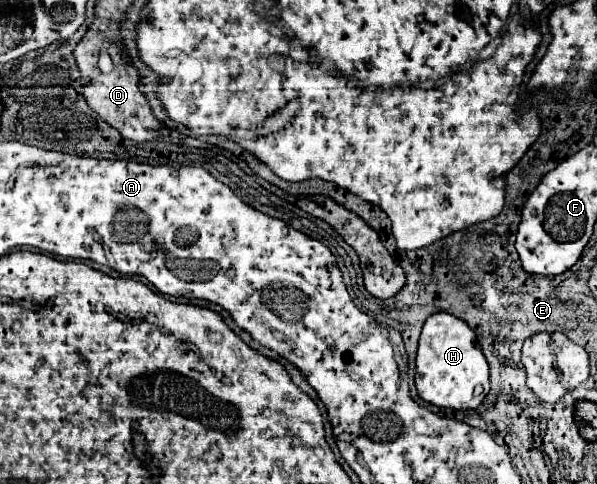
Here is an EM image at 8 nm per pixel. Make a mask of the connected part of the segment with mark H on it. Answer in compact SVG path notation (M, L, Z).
M448 312L432 314L422 328L416 358L416 390L418 396L434 406L452 410L478 408L482 396L474 396L474 386L482 386L488 394L488 362L476 340L476 332Z

